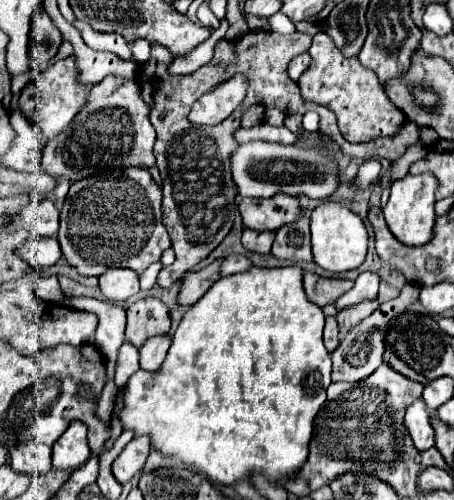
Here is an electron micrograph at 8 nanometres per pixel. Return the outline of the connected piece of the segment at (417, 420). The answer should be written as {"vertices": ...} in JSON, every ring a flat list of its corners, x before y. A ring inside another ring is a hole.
{"vertices":[[419,399,419,401,415,401,413,405,407,407,405,427,407,427,407,431,413,439,415,449,425,451,425,449,433,447,433,443,435,443,433,427,429,423,429,413,427,413,427,407,425,407,423,399]]}

